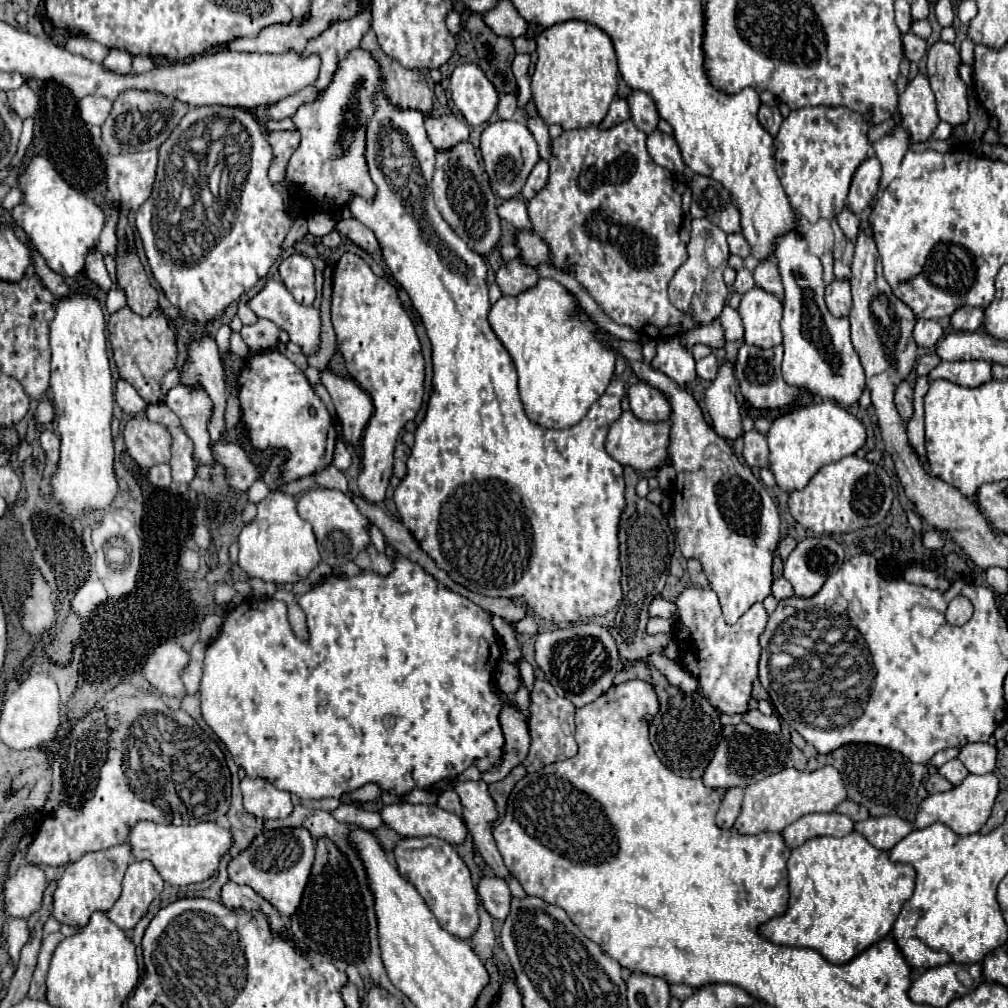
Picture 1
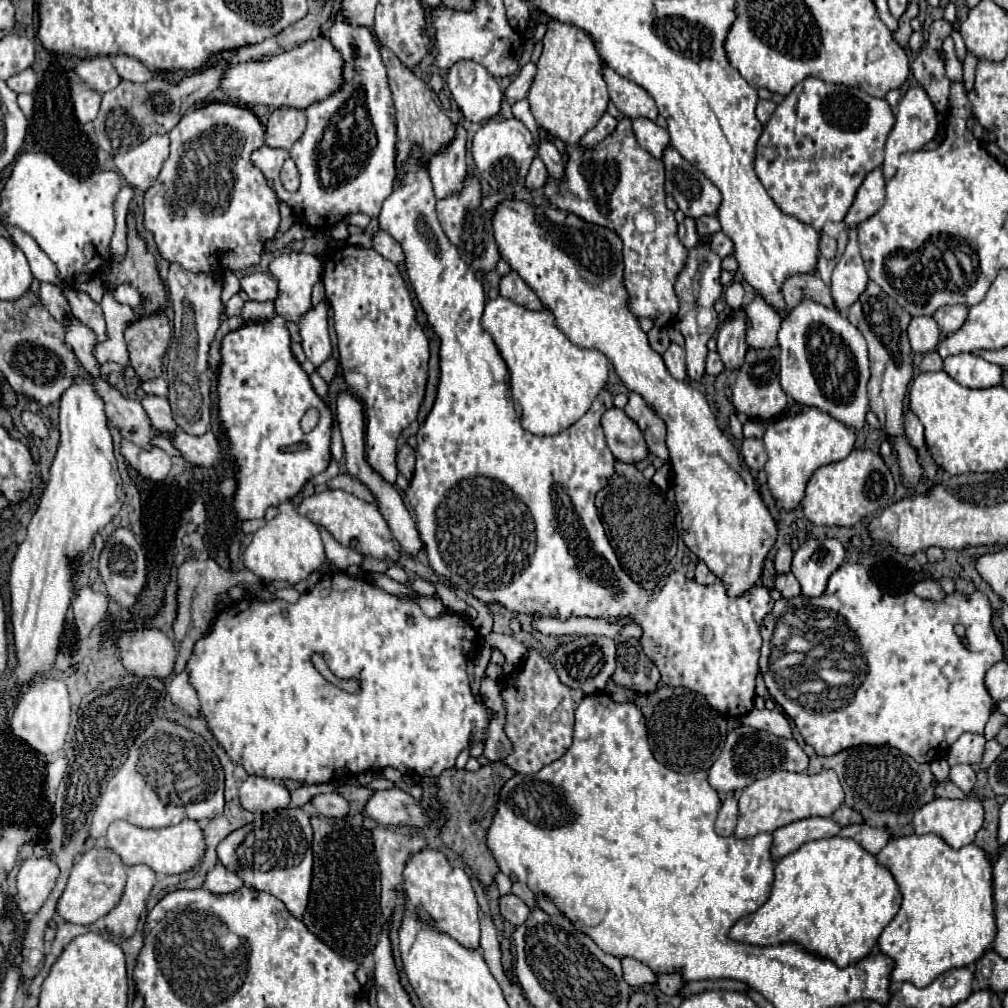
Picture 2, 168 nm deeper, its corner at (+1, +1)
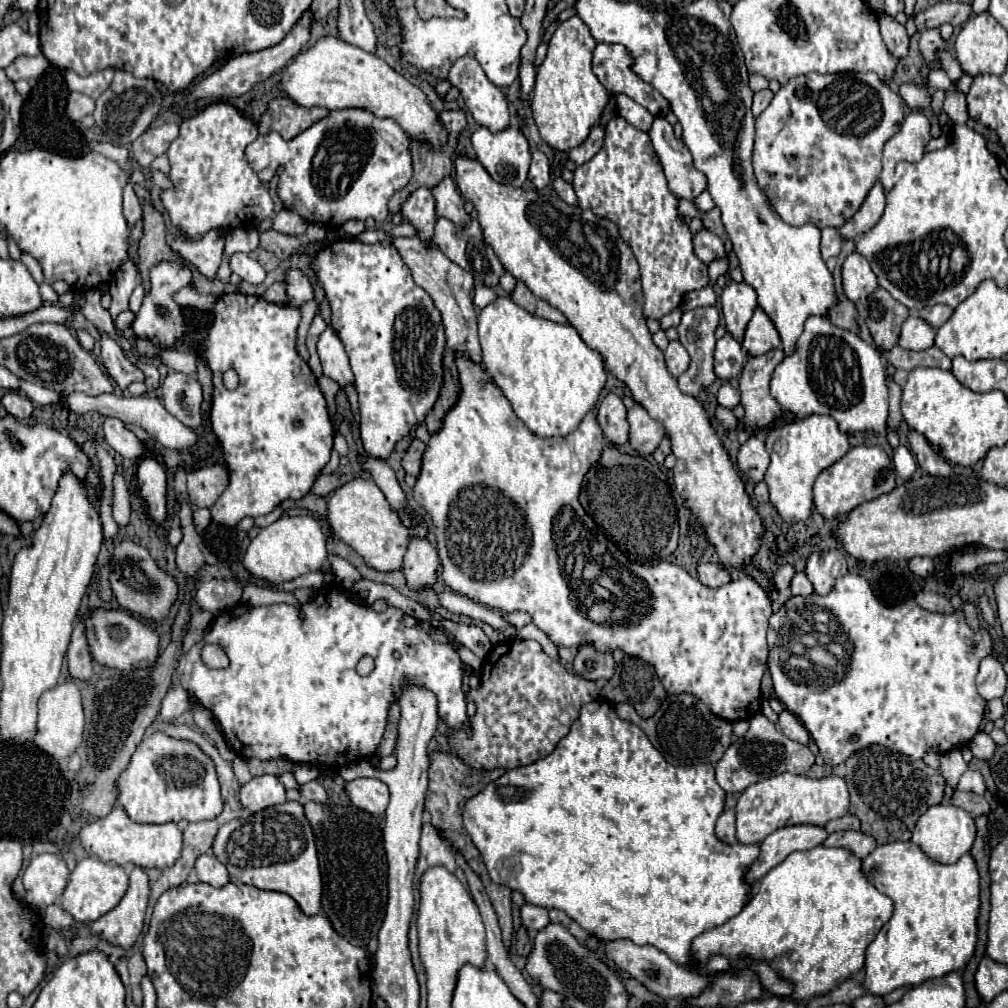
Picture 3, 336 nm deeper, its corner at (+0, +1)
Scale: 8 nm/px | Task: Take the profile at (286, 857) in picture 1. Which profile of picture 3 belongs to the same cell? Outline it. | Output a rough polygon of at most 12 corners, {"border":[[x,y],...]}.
{"border":[[302,802],[220,826],[232,882],[320,912],[322,874]]}

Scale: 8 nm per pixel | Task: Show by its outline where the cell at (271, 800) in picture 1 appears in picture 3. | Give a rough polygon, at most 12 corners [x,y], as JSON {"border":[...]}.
{"border":[[258,776],[240,788],[250,812],[286,802],[276,776]]}

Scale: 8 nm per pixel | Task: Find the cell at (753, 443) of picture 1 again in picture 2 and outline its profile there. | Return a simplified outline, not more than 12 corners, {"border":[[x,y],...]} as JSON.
{"border":[[745,438],[741,456],[751,470],[767,462],[763,440]]}

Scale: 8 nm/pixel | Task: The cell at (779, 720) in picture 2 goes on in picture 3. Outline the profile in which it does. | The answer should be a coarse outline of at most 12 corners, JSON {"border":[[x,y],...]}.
{"border":[[792,712],[780,714],[780,726],[790,740],[808,746],[810,734]]}

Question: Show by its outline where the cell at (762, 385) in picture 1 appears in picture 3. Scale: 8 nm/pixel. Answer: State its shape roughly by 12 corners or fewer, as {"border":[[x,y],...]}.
{"border":[[784,350],[754,356],[742,370],[746,428],[762,430],[782,414],[770,394]]}

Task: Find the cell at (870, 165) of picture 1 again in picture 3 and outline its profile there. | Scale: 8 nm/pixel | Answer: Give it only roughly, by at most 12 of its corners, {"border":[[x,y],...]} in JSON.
{"border":[[874,184],[862,208],[838,228],[846,240],[868,232],[880,220],[886,194]]}

